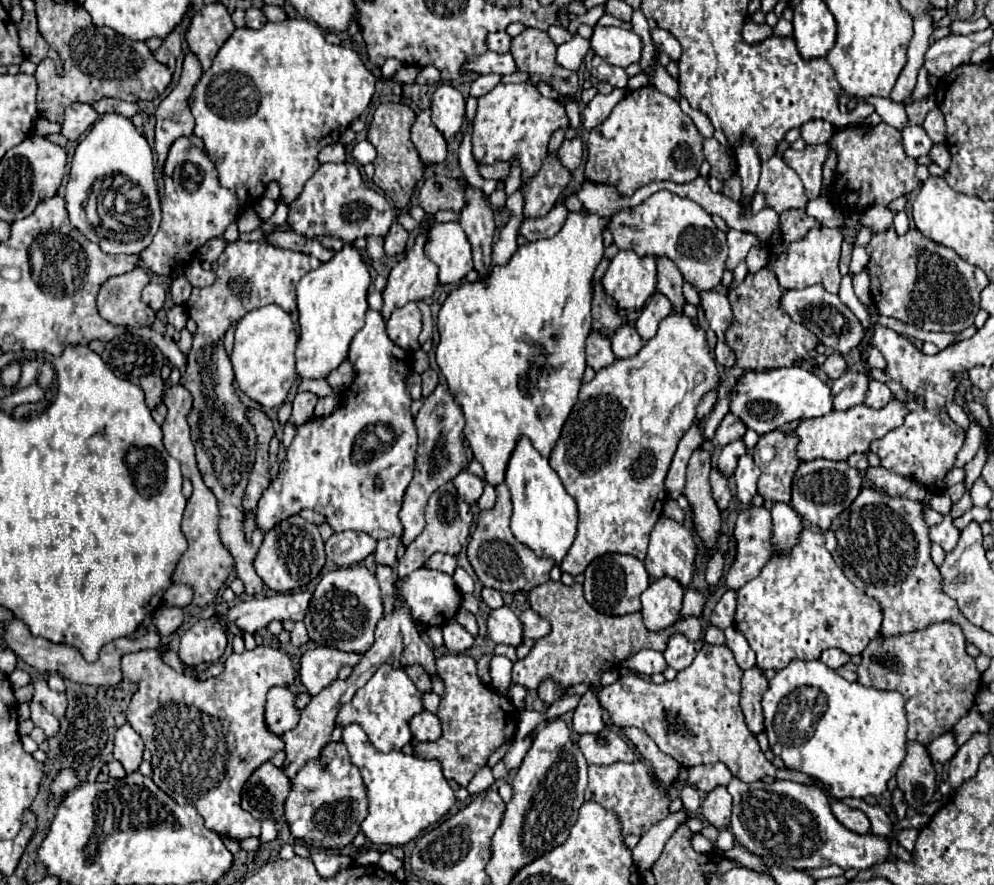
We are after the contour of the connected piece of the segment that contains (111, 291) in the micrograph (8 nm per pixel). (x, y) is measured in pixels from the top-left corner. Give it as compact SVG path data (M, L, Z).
M136 266L128 274L108 278L98 292L98 312L100 312L100 316L104 320L112 322L112 324L118 324L118 326L152 326L156 314L150 306L142 304L142 300L140 300L140 292L144 290L144 286L148 282L150 282L150 276L142 266Z

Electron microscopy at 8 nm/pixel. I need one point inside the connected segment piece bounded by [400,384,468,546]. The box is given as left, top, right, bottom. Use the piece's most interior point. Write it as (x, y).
(441, 455)

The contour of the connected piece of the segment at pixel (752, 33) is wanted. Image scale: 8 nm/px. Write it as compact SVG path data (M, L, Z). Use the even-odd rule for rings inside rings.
M746 20L742 36L748 44L756 44L756 42L762 42L764 38L772 36L772 28L768 24L754 24L752 20Z

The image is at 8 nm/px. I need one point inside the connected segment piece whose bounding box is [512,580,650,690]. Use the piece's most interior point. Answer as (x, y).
(578, 649)

